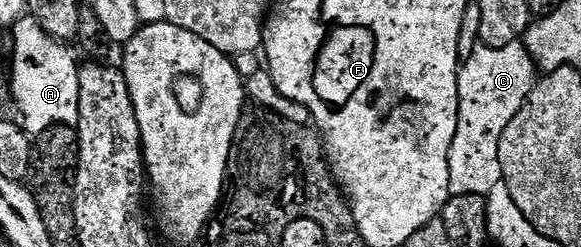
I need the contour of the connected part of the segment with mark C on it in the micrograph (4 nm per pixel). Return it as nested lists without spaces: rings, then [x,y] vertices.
[[[521,41],[507,43],[507,47],[478,44],[472,57],[460,66],[455,77],[455,96],[458,110],[469,113],[458,120],[449,152],[449,192],[452,196],[485,197],[496,185],[502,184],[499,139],[507,124],[529,101],[538,77],[533,57]]]

